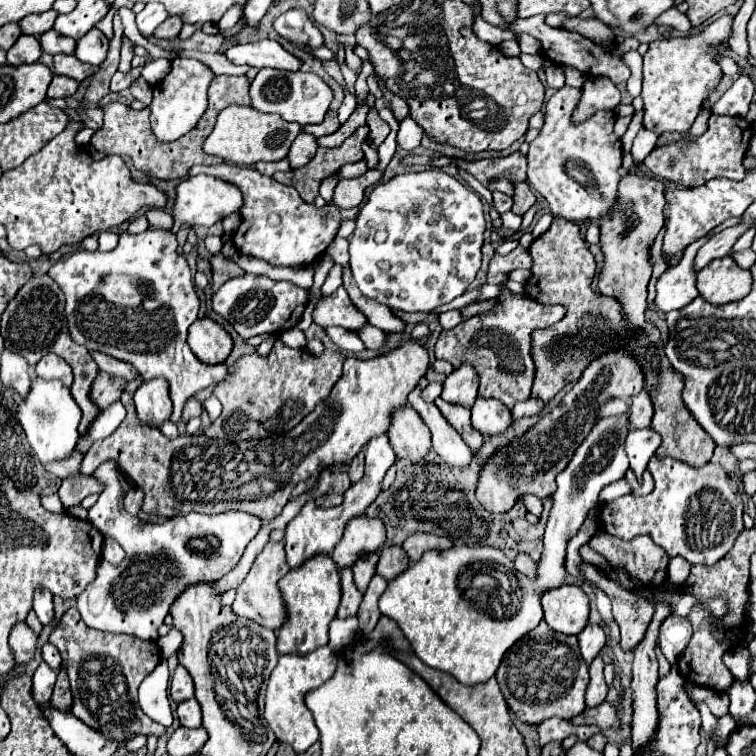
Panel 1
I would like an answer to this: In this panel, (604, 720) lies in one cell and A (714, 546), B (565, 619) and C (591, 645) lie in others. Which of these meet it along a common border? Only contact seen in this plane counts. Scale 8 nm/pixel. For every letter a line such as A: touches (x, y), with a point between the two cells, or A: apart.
A: apart
B: apart
C: apart

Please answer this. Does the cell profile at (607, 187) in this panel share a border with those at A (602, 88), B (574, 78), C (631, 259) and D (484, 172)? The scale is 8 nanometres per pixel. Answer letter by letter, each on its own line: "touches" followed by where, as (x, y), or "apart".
A: touches (588, 116)
B: touches (573, 86)
C: touches (614, 202)
D: touches (526, 167)

